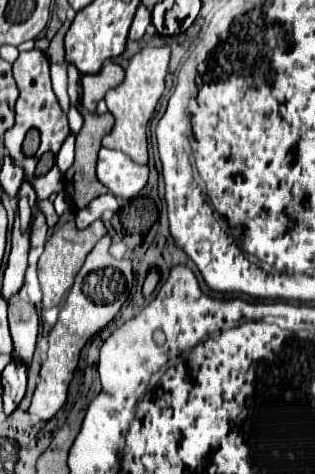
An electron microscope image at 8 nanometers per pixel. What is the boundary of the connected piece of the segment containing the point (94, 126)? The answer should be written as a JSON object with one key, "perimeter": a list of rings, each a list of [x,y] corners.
{"perimeter":[[[78,104],[78,110],[80,114],[84,116],[84,126],[82,130],[78,132],[76,136],[76,160],[74,164],[70,166],[70,170],[64,174],[64,192],[70,196],[72,204],[76,208],[86,208],[94,198],[102,196],[108,192],[106,186],[102,186],[96,178],[96,156],[98,156],[98,150],[100,150],[100,142],[102,142],[102,136],[108,134],[112,130],[112,124],[114,124],[114,118],[110,112],[106,114],[92,114],[92,112],[86,112],[86,108],[82,104]]]}

